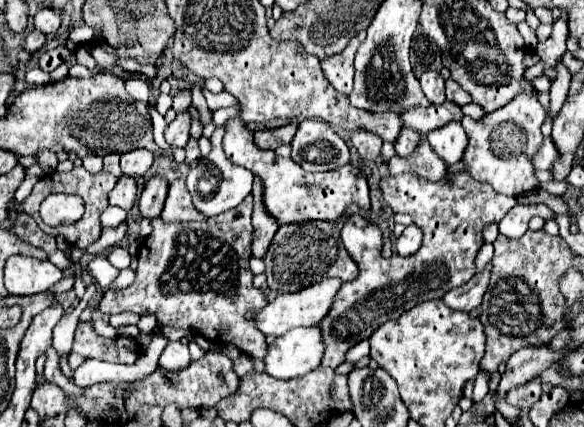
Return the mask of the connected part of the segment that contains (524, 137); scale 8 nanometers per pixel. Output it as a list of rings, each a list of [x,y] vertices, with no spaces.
[[[520,93],[512,99],[512,103],[506,103],[504,107],[488,113],[482,121],[474,121],[470,117],[462,119],[462,127],[470,137],[470,143],[464,153],[466,171],[482,183],[492,185],[498,193],[518,197],[522,193],[532,191],[538,181],[534,177],[534,167],[530,163],[530,157],[538,151],[542,143],[542,123],[544,123],[546,111],[536,99],[536,95]]]

